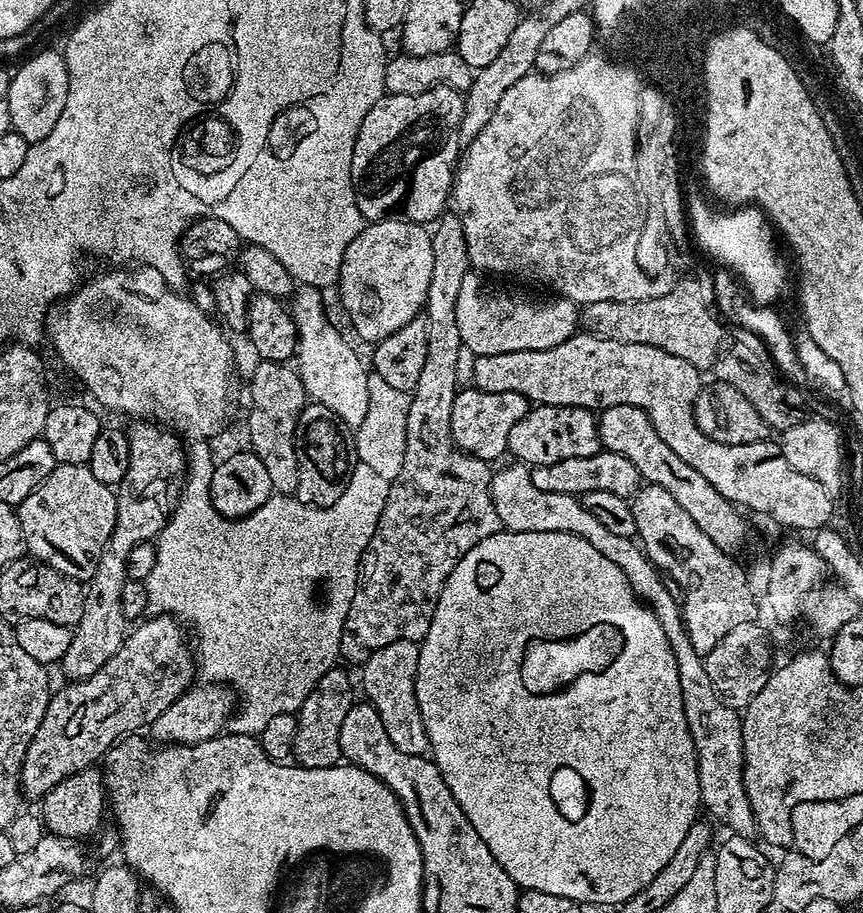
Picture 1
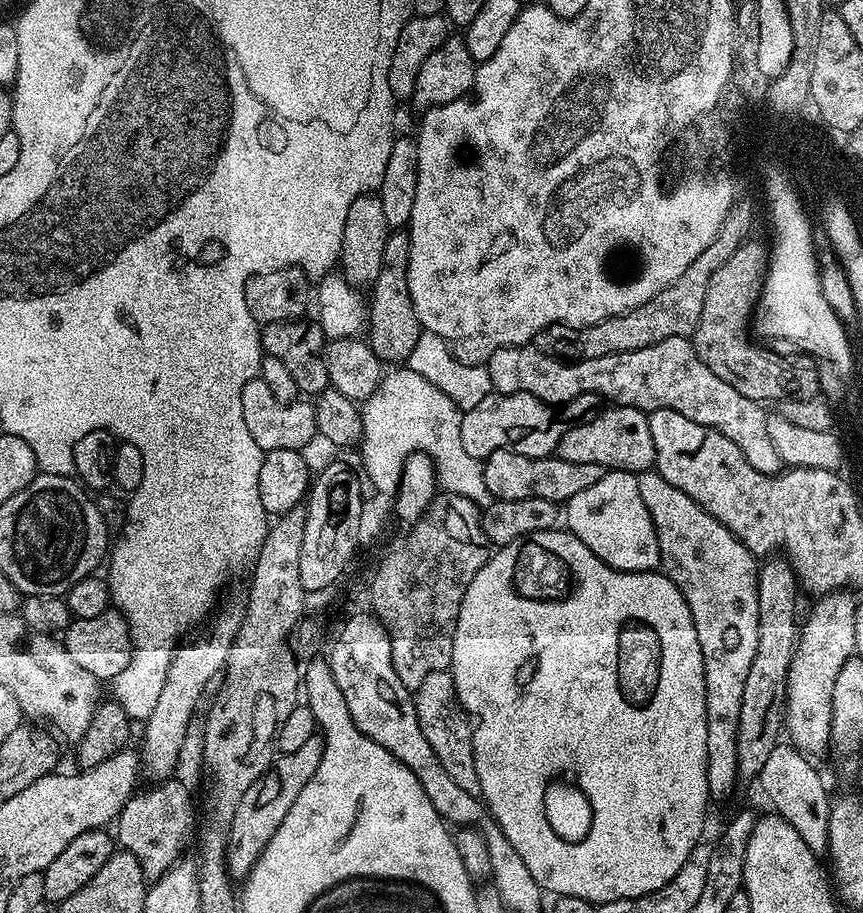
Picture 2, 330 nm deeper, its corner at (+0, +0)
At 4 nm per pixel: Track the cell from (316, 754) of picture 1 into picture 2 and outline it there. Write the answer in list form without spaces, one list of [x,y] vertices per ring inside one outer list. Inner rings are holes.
[[[323,735],[312,736],[299,750],[294,750],[294,754],[277,755],[272,761],[272,767],[254,782],[254,786],[250,786],[250,790],[246,790],[246,794],[242,794],[242,802],[238,802],[238,810],[234,810],[234,818],[228,827],[226,862],[229,877],[233,881],[240,882],[248,877],[266,842],[270,842],[274,830],[282,826],[282,818],[286,818],[290,806],[294,806],[294,798],[298,798],[298,794],[302,794],[302,786],[314,778],[314,770],[318,770],[323,753]]]

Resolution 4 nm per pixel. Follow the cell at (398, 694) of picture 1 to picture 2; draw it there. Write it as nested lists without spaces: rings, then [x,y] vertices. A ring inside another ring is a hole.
[[[451,671],[435,672],[424,679],[422,686],[414,690],[414,703],[418,714],[418,726],[422,726],[422,735],[430,742],[430,750],[438,754],[438,762],[446,769],[459,788],[466,794],[480,796],[478,770],[474,766],[474,746],[472,745],[472,724],[467,712],[456,697],[456,687]]]

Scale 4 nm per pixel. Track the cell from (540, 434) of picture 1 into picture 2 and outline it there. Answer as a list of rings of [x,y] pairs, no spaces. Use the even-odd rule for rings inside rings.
[[[630,406],[605,407],[590,422],[574,426],[562,434],[558,455],[566,462],[594,462],[606,470],[616,469],[635,474],[647,472],[656,463],[648,413]]]

